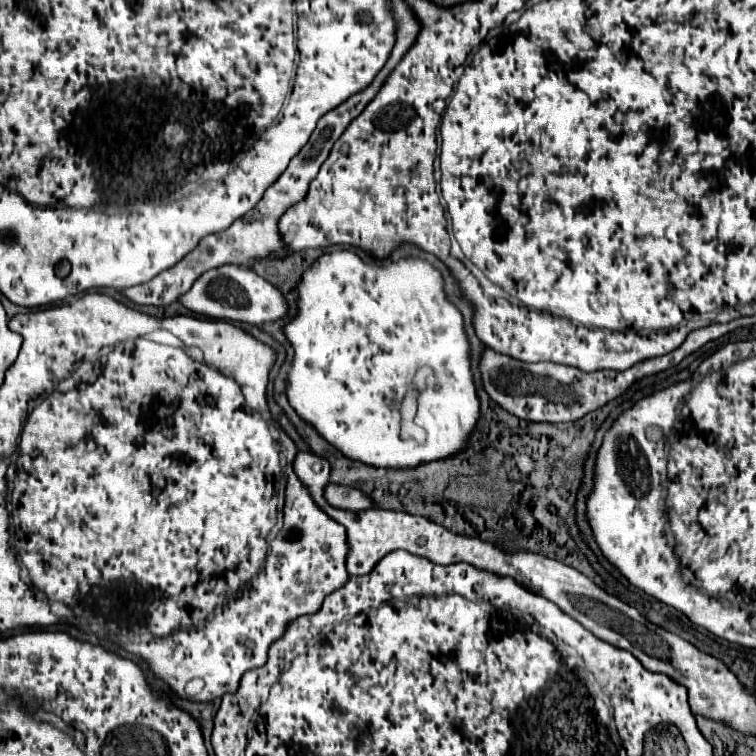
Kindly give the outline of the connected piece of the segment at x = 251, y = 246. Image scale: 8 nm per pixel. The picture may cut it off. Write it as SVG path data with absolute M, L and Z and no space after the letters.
M363 90L359 94L353 94L351 98L347 98L347 102L343 102L343 106L337 106L335 110L329 110L315 128L315 134L311 134L307 146L303 146L303 150L289 162L287 170L277 178L277 182L267 188L267 194L259 200L259 206L255 206L255 210L247 212L243 218L237 218L229 228L225 228L223 232L215 232L205 236L195 250L191 250L181 262L177 262L173 268L157 274L153 280L149 280L147 284L139 284L133 288L123 290L121 294L131 300L133 304L139 306L169 306L171 302L177 300L177 296L185 294L193 282L207 272L209 268L217 268L223 264L247 264L253 258L265 258L265 256L277 256L283 258L287 254L283 254L283 242L277 230L277 220L279 216L293 206L295 202L299 202L305 194L307 188L311 184L311 180L317 176L321 164L327 160L327 156L331 154L331 148L335 144L335 140L341 138L341 134L347 130L347 126L365 110L363 106Z

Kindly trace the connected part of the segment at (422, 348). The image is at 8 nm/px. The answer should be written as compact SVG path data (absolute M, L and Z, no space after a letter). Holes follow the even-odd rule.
M351 250L327 252L319 260L315 260L311 264L311 268L307 268L301 274L301 280L297 282L297 308L299 310L297 310L295 318L283 328L283 334L287 336L287 340L291 342L291 346L295 350L295 358L293 358L289 378L287 378L286 395L293 410L307 424L311 424L319 436L323 436L331 446L335 446L345 458L369 464L373 468L419 468L419 464L445 460L445 458L457 456L457 452L465 452L469 448L471 436L477 430L477 422L481 418L481 404L479 404L479 396L477 396L477 388L475 388L475 380L473 380L473 372L471 372L471 342L465 334L465 318L463 318L461 310L447 300L443 274L431 262L427 262L423 258L411 258L411 256L401 258L397 262L391 262L389 258L375 260L369 256L353 254ZM421 368L431 368L435 372L437 390L439 390L439 392L419 392L419 396L417 396L418 409L414 423L426 432L426 439L423 443L417 442L414 438L401 440L401 436L399 436L401 426L397 422L397 414L387 408L387 404L393 398L405 396L405 386L409 386L413 382L417 370L421 370Z

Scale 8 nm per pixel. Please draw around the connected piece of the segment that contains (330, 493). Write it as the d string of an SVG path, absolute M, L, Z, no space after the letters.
M329 484L329 486L325 486L325 498L335 508L363 510L363 508L371 508L373 506L373 502L367 500L367 496L363 496L363 492L359 492L355 488L349 488L349 486Z

